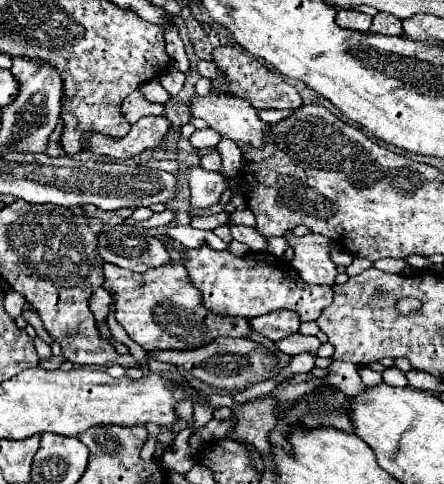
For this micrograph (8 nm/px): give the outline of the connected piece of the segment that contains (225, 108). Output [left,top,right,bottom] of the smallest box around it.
[188,95,270,147]

